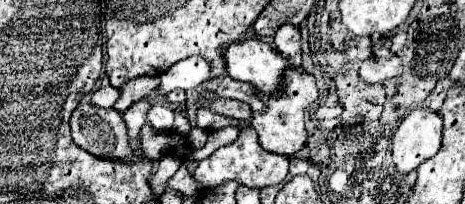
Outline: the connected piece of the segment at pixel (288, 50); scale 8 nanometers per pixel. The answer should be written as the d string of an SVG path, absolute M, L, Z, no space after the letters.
M292 24L280 26L278 32L274 34L274 46L294 68L300 68L300 64L302 64L302 60L300 60L300 32L296 26L292 26Z

